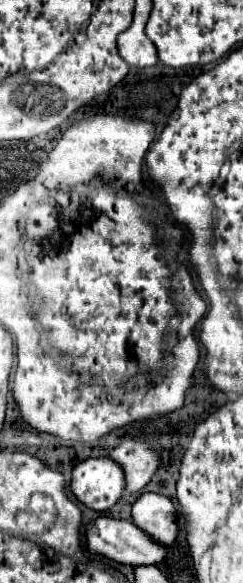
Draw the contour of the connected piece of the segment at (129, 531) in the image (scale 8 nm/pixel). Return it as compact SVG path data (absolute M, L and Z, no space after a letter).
M106 515L96 517L88 525L88 529L86 529L86 551L92 555L100 555L100 557L124 563L124 565L138 565L138 563L156 565L166 557L166 547L152 543L152 539L148 539L148 535L144 535L144 531L140 531L132 521L120 521L120 519L106 517Z

